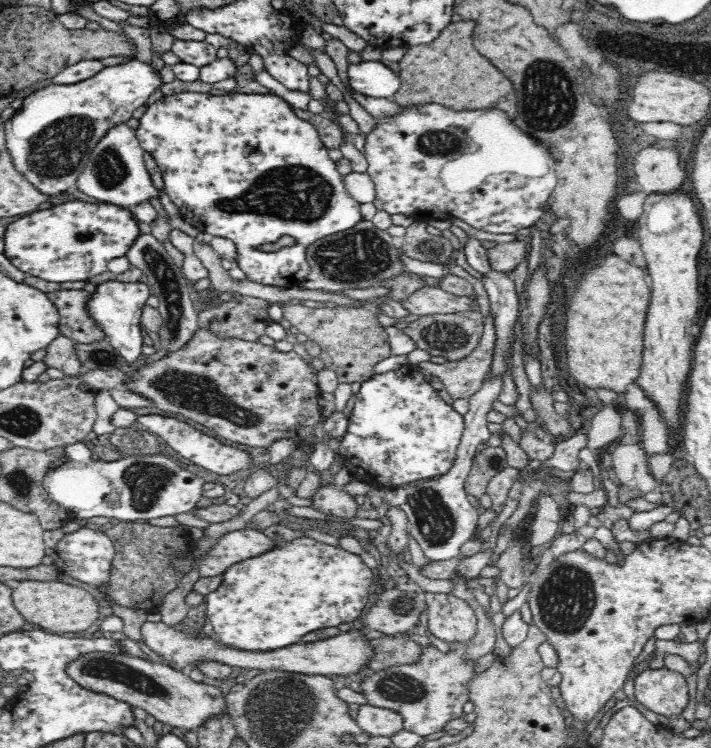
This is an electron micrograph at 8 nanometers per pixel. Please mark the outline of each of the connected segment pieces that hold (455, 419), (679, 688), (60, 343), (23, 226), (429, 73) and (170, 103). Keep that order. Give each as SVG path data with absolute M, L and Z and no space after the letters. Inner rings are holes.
M404 364L398 370L374 374L361 383L348 430L340 440L346 448L346 466L360 481L376 482L392 488L404 482L439 477L449 471L465 429L464 417L444 403L429 383L420 378L417 364Z
M667 667L642 670L633 679L637 701L656 714L680 716L688 704L686 678Z
M57 336L46 347L46 355L43 359L45 365L50 368L58 368L68 376L80 376L84 372L81 372L83 366L78 360L75 343L67 336Z
M75 199L22 215L9 223L5 228L3 254L18 270L48 282L88 281L88 278L92 278L88 274L104 272L104 262L126 256L131 244L140 234L136 221L130 208Z
M472 20L451 23L432 44L422 44L408 48L400 64L400 92L392 98L400 107L416 104L444 104L446 108L498 108L508 112L510 118L516 116L516 94L510 80L496 70L484 56L480 56L472 46L472 32L476 23ZM402 94L402 98L398 98ZM418 98L418 102L410 102Z
M182 92L164 96L160 101L154 102L139 119L139 127L135 130L140 141L140 146L145 152L150 153L158 169L162 172L163 183L166 193L179 211L195 221L197 225L208 234L228 238L236 245L236 265L245 273L248 280L282 288L294 288L305 281L305 276L310 272L306 260L306 247L318 238L330 236L335 232L342 232L356 226L362 221L360 203L356 202L346 190L343 176L338 172L336 163L328 156L328 148L319 137L318 131L307 120L301 119L295 114L293 107L284 101L282 97L269 94L238 94L224 93L223 96L212 96L212 94L200 94L198 92ZM282 236L292 236L295 242L292 246L278 244Z

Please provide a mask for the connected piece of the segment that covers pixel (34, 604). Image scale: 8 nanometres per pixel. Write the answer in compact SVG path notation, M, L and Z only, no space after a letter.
M20 580L10 583L16 610L28 623L50 633L80 632L100 620L99 603L90 592L62 582Z

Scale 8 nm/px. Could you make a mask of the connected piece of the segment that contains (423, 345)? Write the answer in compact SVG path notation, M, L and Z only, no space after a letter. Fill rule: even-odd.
M470 310L470 312L456 312L456 314L440 314L422 318L416 323L408 323L403 328L404 334L410 336L416 343L417 348L426 350L431 356L442 356L448 362L462 360L468 354L472 354L483 333L483 318L480 310Z

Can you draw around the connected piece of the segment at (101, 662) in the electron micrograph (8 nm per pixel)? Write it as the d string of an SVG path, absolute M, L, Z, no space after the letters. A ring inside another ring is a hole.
M90 652L70 661L65 670L82 688L122 700L132 708L142 708L156 720L176 728L192 731L208 719L221 715L227 708L226 699L218 687L192 681L187 672L177 671L152 659Z

